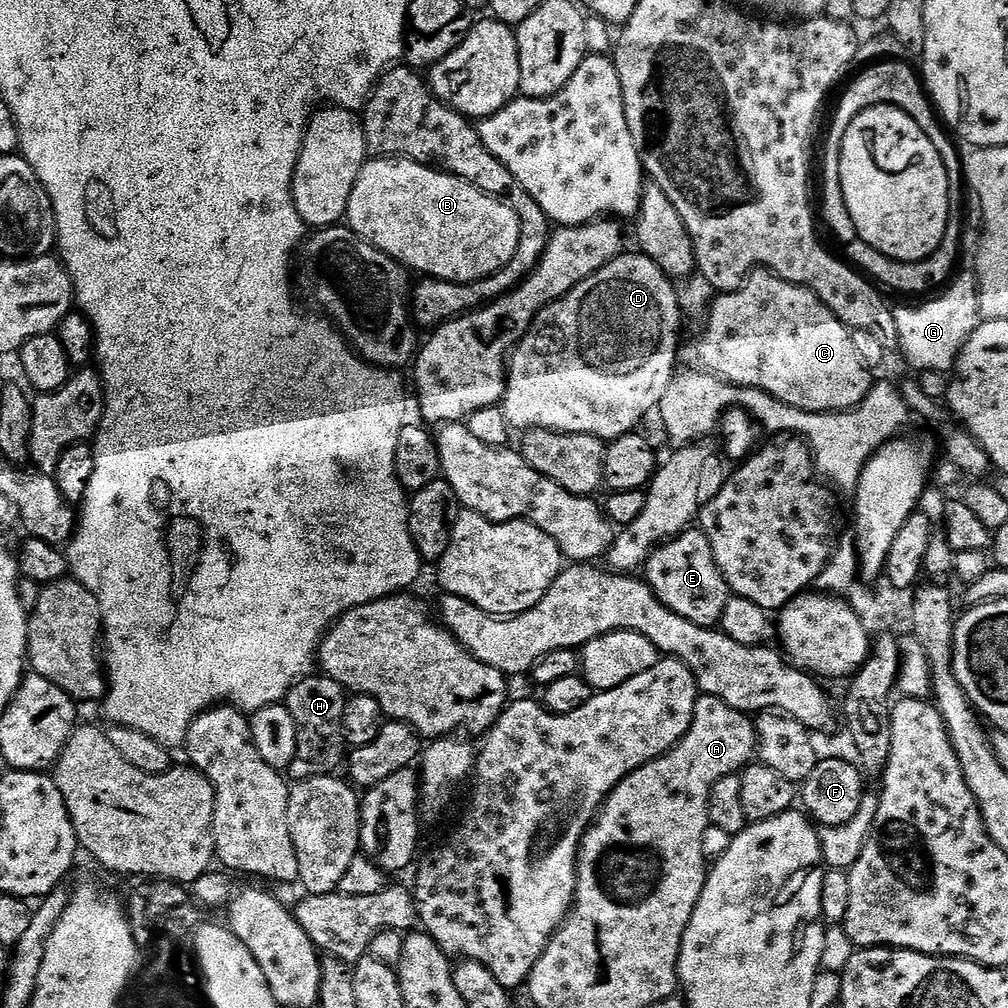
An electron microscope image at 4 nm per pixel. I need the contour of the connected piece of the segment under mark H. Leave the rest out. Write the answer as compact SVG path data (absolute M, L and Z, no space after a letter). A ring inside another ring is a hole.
M309 674L300 677L293 684L286 697L286 707L298 734L298 746L294 762L286 772L293 781L309 780L315 776L330 776L346 760L346 741L344 738L344 706L346 690L338 681L323 674Z

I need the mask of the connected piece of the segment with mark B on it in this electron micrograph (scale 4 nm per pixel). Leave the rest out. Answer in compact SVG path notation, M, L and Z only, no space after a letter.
M372 158L365 163L348 199L346 224L363 243L373 244L405 269L413 268L424 272L420 274L425 277L455 284L469 284L493 276L514 258L520 241L518 214L503 200L486 195L447 170L437 170L427 163L407 158Z

